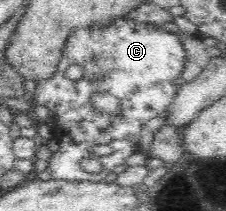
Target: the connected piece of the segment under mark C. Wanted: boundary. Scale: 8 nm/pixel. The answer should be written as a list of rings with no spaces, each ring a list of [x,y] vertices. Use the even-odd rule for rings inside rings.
[[[120,17],[116,18],[116,21],[112,21],[108,27],[94,25],[90,29],[78,29],[78,31],[74,31],[74,35],[70,34],[53,76],[46,81],[38,81],[34,94],[29,96],[34,100],[33,108],[39,105],[48,107],[55,123],[55,126],[52,127],[53,138],[59,142],[59,150],[51,155],[47,168],[37,172],[37,179],[42,181],[76,181],[80,179],[95,182],[104,180],[116,165],[125,163],[130,155],[139,152],[142,125],[146,121],[158,117],[174,102],[179,88],[178,84],[181,82],[180,75],[184,68],[185,49],[180,37],[174,33],[168,33],[162,25],[139,23],[131,18]],[[70,65],[82,67],[82,78],[78,81],[72,81],[66,76],[66,69]],[[96,93],[114,95],[120,101],[122,111],[118,115],[100,113],[90,102],[92,95],[96,95]],[[96,145],[110,145],[113,152],[106,156],[98,156],[96,153],[92,153],[92,149]],[[88,157],[96,159],[102,164],[101,172],[88,173],[82,170],[80,161],[88,159]]]

